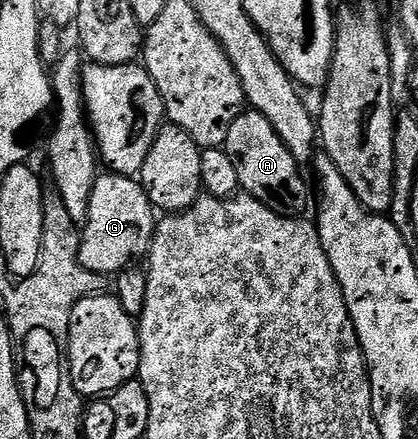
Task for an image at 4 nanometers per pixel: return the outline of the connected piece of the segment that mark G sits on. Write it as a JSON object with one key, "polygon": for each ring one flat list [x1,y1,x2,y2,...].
{"polygon":[[106,171,98,175,90,194,90,205,87,206,87,216,81,228,81,245,77,258,88,272,98,272,106,278,118,272,124,272,137,259,148,257,149,247,153,245,153,230,155,227,155,209,147,198,143,186,132,176,121,176,118,172]]}

